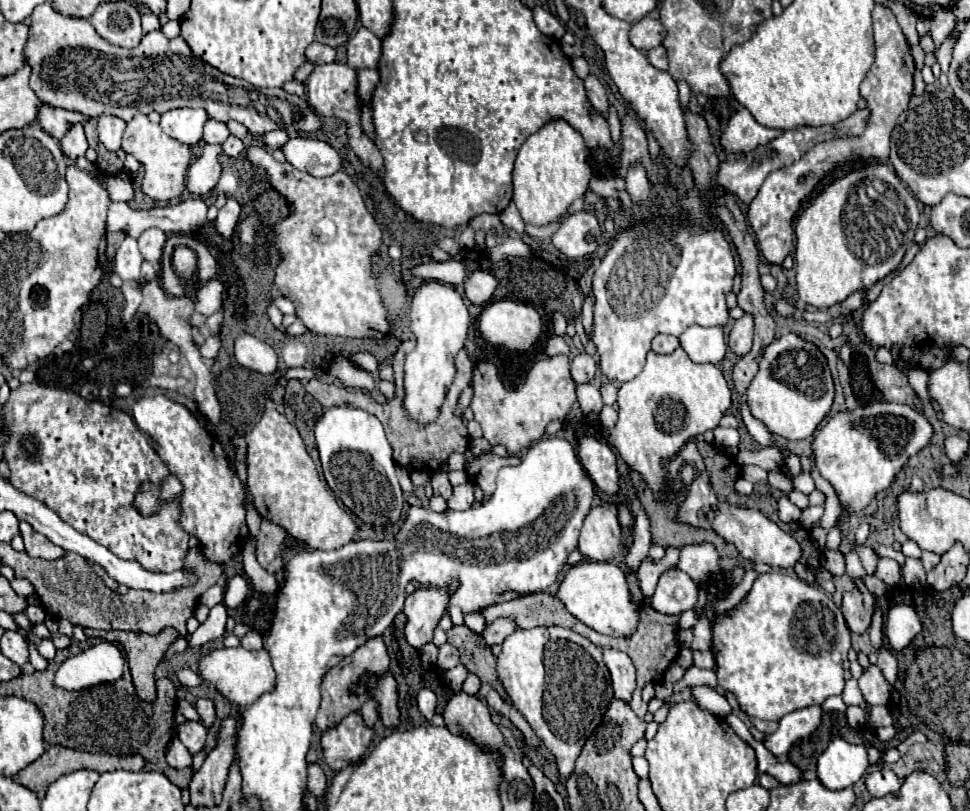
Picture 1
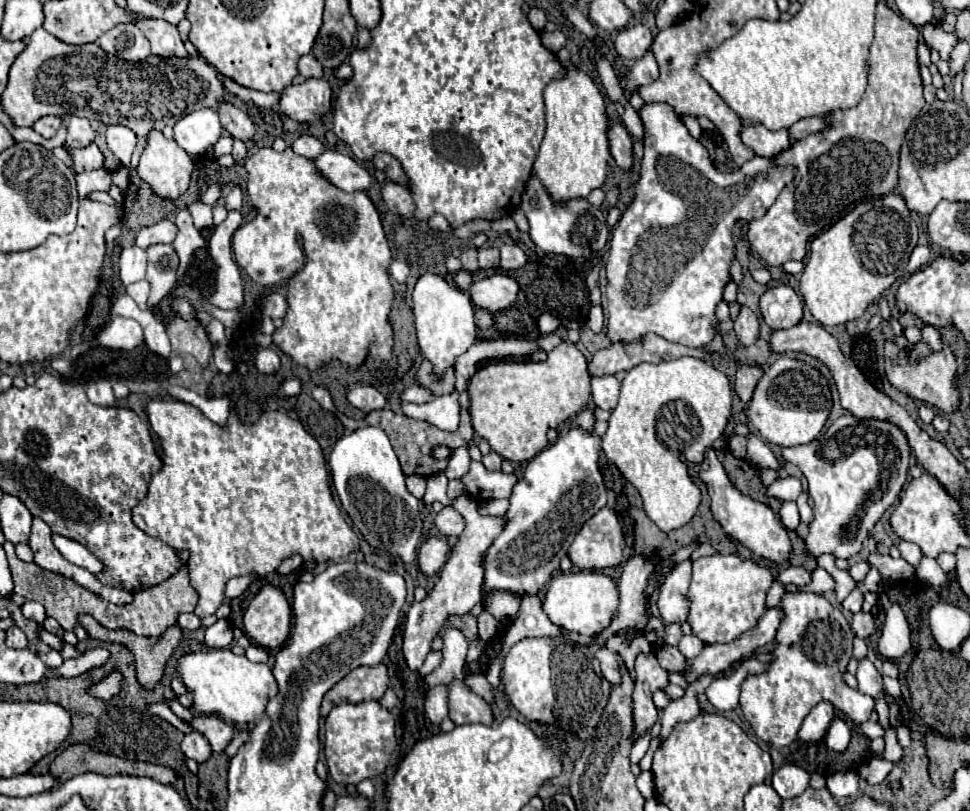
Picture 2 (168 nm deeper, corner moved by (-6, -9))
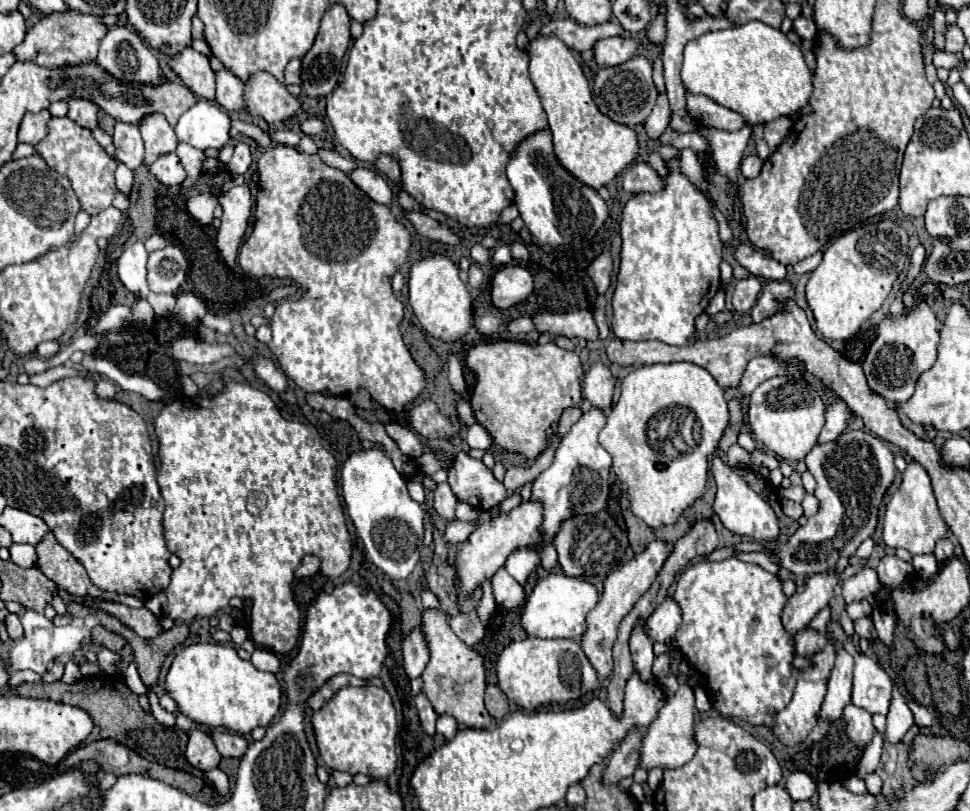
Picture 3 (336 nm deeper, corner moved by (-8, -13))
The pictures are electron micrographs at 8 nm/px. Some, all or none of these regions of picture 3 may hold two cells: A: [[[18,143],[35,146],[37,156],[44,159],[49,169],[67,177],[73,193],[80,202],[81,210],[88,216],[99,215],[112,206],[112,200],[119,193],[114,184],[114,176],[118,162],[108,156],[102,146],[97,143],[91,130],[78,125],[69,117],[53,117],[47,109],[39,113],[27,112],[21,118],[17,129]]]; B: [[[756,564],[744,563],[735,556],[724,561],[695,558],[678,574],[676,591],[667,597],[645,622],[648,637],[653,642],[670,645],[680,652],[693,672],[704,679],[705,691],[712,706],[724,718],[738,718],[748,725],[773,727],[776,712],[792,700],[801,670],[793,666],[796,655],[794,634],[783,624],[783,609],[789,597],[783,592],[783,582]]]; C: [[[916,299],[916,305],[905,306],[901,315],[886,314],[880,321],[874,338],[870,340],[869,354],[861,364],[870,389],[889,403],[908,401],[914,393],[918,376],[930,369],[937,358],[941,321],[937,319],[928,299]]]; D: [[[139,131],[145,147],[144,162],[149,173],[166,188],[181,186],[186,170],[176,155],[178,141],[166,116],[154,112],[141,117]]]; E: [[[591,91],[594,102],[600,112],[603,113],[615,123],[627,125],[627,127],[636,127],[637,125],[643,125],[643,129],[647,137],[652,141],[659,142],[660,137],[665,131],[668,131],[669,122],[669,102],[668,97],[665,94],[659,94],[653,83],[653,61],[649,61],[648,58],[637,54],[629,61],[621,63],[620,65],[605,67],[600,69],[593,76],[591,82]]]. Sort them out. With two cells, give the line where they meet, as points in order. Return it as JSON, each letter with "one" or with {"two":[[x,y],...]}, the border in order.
{"A":{"two":[[52,116],[47,120],[46,134],[34,145]]},"B":{"two":[[672,596],[671,598],[680,609],[680,622],[675,631],[673,643]]},"C":"one","D":{"two":[[174,152],[160,155],[147,166]]},"E":{"two":[[659,94],[651,109],[643,124]]}}

